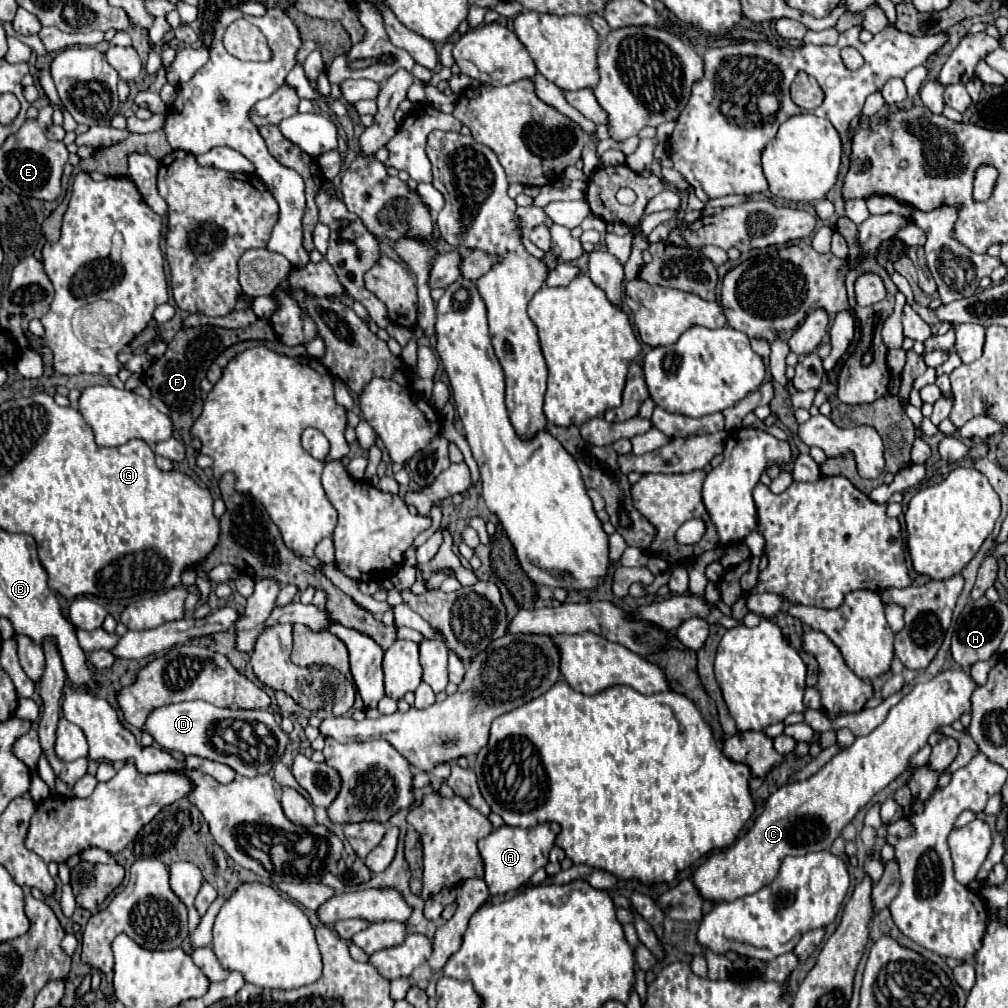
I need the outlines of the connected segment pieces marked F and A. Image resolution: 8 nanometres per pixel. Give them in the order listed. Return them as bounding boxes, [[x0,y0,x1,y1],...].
[[143,319,275,447],[479,823,557,895]]

